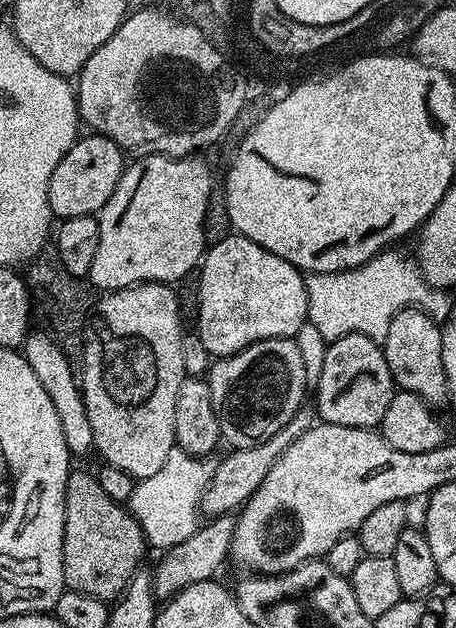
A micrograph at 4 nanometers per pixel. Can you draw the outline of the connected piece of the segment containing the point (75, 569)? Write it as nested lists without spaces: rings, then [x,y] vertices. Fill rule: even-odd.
[[[70,471],[65,491],[63,526],[63,574],[70,592],[91,594],[106,602],[116,601],[132,576],[142,567],[147,541],[139,522],[124,503],[112,500],[99,486],[96,475]]]

